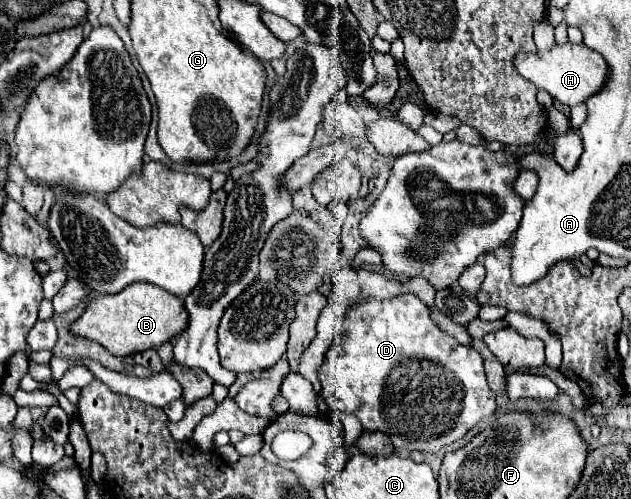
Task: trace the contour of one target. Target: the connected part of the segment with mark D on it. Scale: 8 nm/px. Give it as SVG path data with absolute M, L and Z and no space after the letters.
M414 293L388 301L362 301L354 305L342 325L342 333L330 345L318 369L322 399L334 411L352 413L364 431L382 431L392 439L396 451L436 453L460 441L480 419L494 415L496 395L488 387L486 369L476 349L460 345L430 317L430 307Z

